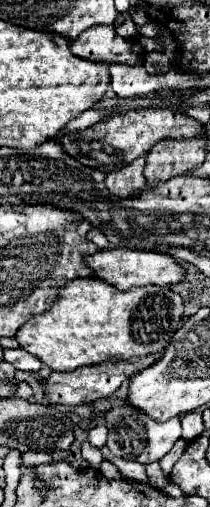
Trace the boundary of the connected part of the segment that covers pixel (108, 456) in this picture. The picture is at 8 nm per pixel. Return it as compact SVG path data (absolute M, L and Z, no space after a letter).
M103 446L101 450L103 450L105 460L111 460L111 462L121 470L121 474L123 474L125 478L129 478L129 480L133 480L133 482L147 482L147 480L149 480L147 474L145 474L145 466L143 466L143 464L117 458L117 456L113 456L113 454L107 450L107 446Z

